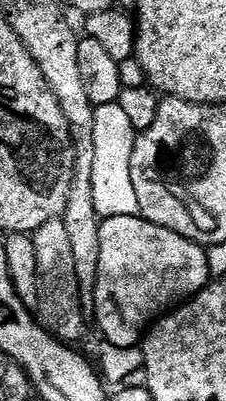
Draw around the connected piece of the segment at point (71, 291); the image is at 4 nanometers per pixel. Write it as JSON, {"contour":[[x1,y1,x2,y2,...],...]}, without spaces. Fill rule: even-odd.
{"contour":[[63,220,51,221,38,227,31,234,34,251,38,255,38,275,36,276,35,316,41,325,58,341,76,343,84,333,86,311,80,302,78,279,74,275,74,255,70,248,70,238,66,236]]}

